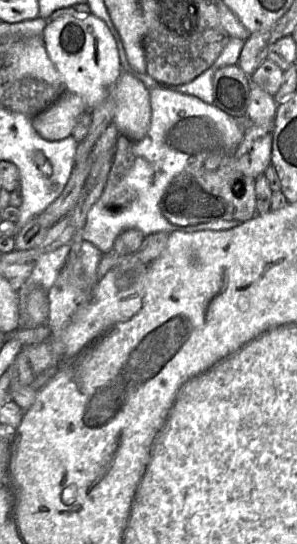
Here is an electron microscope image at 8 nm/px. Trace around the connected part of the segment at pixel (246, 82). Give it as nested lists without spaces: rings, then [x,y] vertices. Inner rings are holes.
[[[238,65],[218,69],[213,77],[215,105],[229,116],[247,118],[250,78]]]

